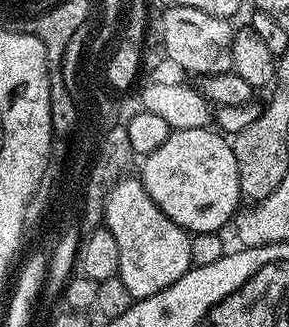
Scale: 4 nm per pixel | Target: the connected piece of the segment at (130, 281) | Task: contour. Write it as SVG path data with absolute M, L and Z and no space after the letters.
M120 180L107 196L104 222L105 228L112 231L112 239L116 239L116 251L120 251L116 276L136 299L143 295L151 297L164 291L167 285L179 281L192 268L191 234L171 221L164 224L161 220L151 221L147 213L141 209L142 201L149 202L150 196L141 180Z

